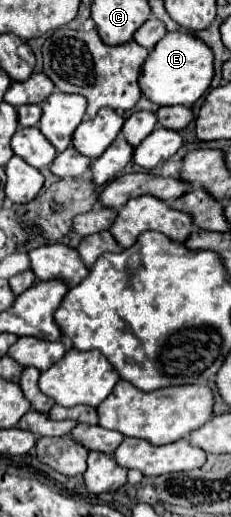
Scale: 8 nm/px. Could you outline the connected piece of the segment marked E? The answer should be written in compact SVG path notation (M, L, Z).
M169 32L157 42L157 46L151 50L149 58L141 68L139 76L141 92L159 106L171 106L171 104L193 106L211 86L211 80L215 76L213 60L215 60L213 50L195 34Z

